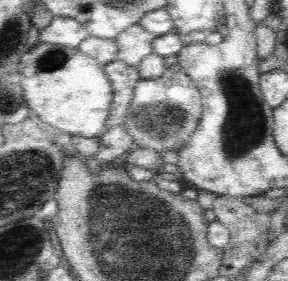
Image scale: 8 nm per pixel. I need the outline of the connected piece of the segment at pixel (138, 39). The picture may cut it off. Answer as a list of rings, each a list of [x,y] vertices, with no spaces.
[[[141,24],[130,25],[114,39],[118,45],[116,59],[137,68],[141,60],[153,53],[155,35],[149,33]]]

